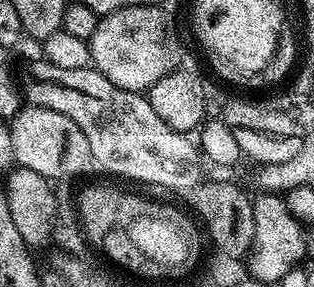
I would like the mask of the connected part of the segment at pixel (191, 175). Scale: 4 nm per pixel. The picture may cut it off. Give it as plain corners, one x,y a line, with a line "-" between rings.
38,59
29,65
23,97
30,105
67,115
67,119
87,135
87,147
91,147
94,162
117,177
186,191
192,190
202,180
203,157
198,146
194,142
192,145
186,134
167,127
167,123
155,115
155,107
151,107
145,93
115,87
111,79
97,69
55,67
55,63

